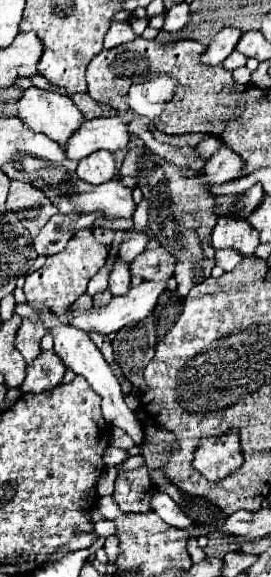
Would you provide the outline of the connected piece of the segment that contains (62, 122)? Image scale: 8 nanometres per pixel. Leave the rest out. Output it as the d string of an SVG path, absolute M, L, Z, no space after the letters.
M30 87L16 103L18 117L34 131L48 135L52 141L66 145L66 139L78 131L86 119L82 111L66 95Z

